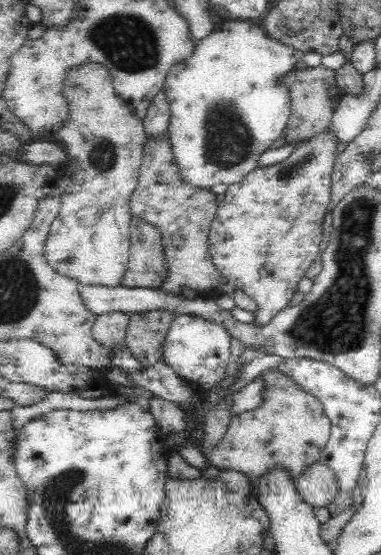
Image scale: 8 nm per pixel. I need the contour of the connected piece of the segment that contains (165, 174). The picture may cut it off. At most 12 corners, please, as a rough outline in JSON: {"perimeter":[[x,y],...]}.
{"perimeter":[[169,135],[146,138],[134,217],[161,232],[161,289],[236,286],[209,251],[215,194],[179,175]]}

